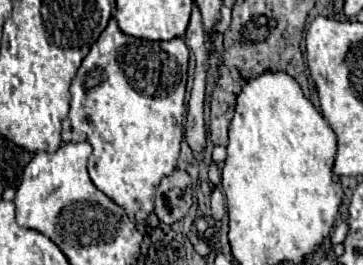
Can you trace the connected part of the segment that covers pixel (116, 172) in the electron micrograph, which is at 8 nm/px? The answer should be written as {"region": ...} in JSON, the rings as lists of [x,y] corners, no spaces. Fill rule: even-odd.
{"region":[[[110,18],[106,30],[98,36],[88,56],[82,60],[76,78],[72,80],[70,114],[62,122],[64,142],[90,142],[92,156],[88,160],[88,174],[98,190],[120,204],[128,216],[140,226],[154,210],[154,194],[164,176],[176,170],[180,152],[180,140],[186,122],[184,88],[188,68],[188,46],[182,38],[166,42],[150,42],[120,32],[114,18]]]}

